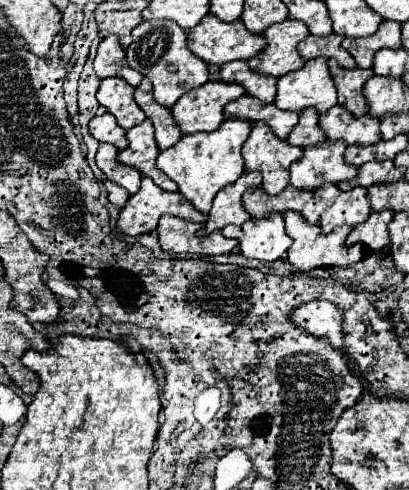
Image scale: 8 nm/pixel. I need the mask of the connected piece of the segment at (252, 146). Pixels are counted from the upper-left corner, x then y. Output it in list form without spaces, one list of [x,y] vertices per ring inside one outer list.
[[[254,123],[254,129],[242,147],[242,155],[244,155],[248,171],[260,171],[262,173],[262,177],[264,177],[262,189],[268,195],[278,195],[288,185],[288,175],[290,175],[288,169],[302,155],[302,149],[290,147],[286,143],[286,139],[278,139],[278,135],[274,135],[274,131],[270,131],[270,127],[266,127],[266,123]]]

